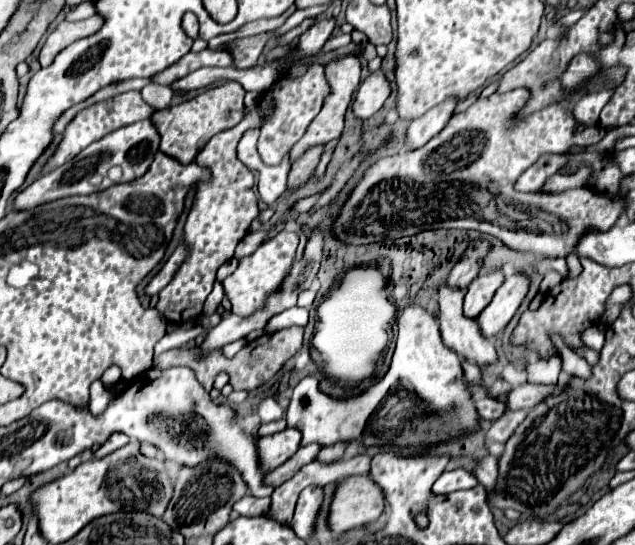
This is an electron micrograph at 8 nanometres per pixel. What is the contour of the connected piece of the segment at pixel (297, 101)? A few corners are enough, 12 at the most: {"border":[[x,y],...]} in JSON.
{"border":[[324,67],[280,77],[262,105],[258,153],[278,165],[320,113],[330,85]]}

